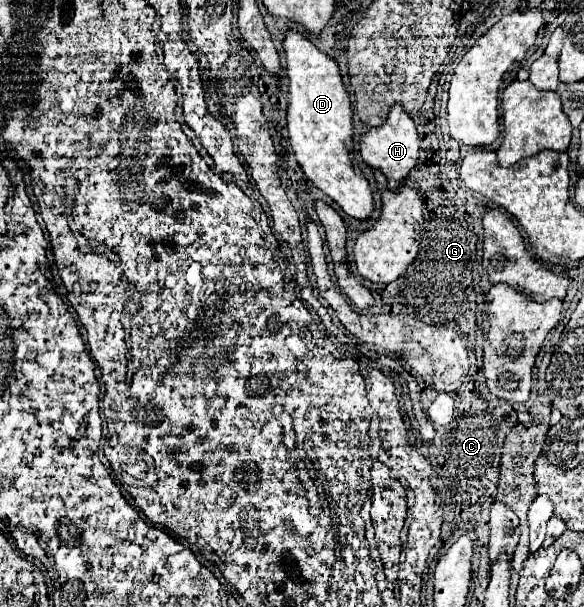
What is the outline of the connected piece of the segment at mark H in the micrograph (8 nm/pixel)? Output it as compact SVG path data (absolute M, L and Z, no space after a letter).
M400 105L392 107L392 111L388 115L388 121L384 125L370 127L360 139L360 155L362 155L362 159L372 169L378 169L378 171L382 171L386 175L388 187L392 191L398 191L402 187L402 181L418 165L418 149L420 149L420 139L418 139L414 121L410 119L410 115Z

